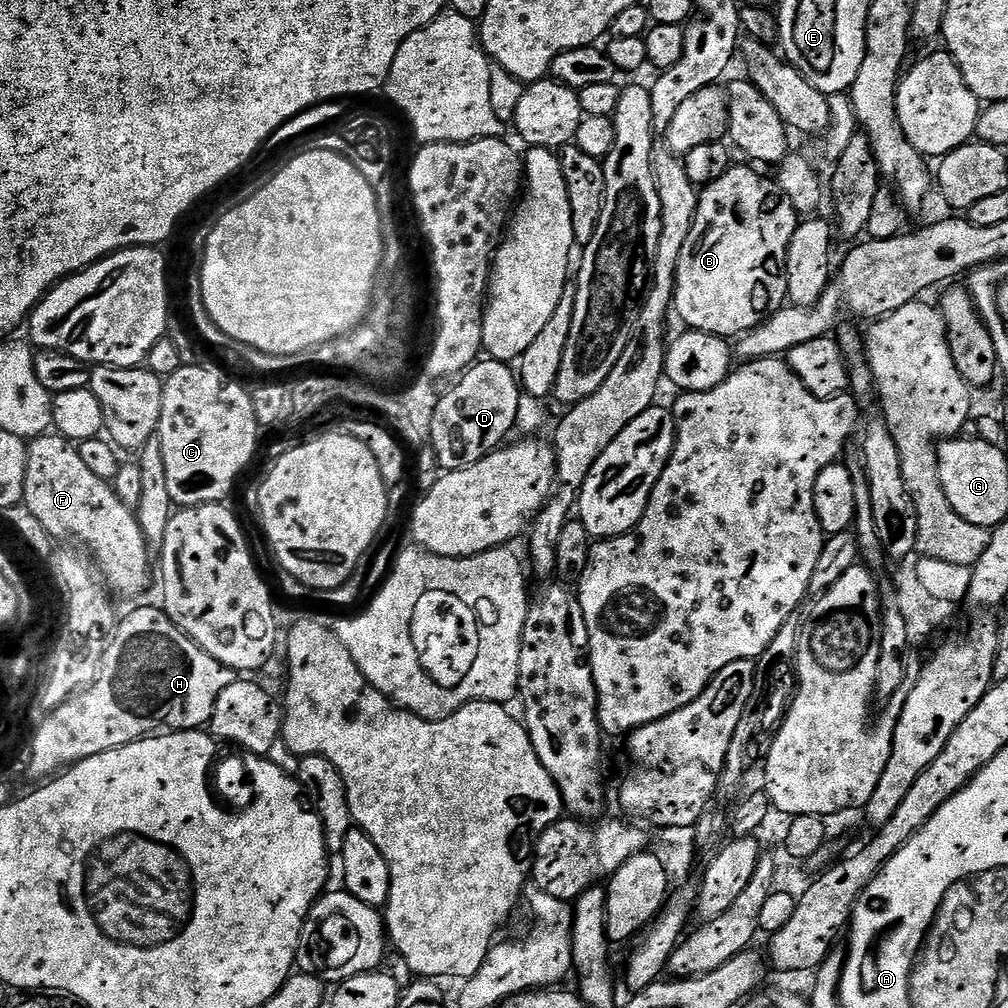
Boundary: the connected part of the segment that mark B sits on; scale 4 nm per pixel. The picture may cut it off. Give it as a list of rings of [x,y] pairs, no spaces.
[[[730,167],[722,178],[703,185],[700,192],[694,226],[686,246],[682,246],[676,271],[674,312],[680,315],[685,329],[739,338],[769,320],[788,300],[786,254],[790,238],[794,238],[798,213],[775,179],[767,180],[762,173],[755,172],[760,170],[752,168]]]

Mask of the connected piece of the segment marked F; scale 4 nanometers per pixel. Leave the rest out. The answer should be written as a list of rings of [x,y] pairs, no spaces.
[[[45,434],[35,437],[28,444],[28,465],[22,504],[42,522],[49,537],[69,536],[80,544],[88,544],[87,551],[94,557],[105,585],[117,597],[140,596],[151,586],[152,576],[154,580],[154,556],[142,534],[142,526],[138,526],[134,509],[126,506],[122,498],[118,498],[109,481],[98,478],[98,474],[92,473],[86,467],[86,462],[82,462],[80,449],[73,441],[66,440],[59,434]]]

